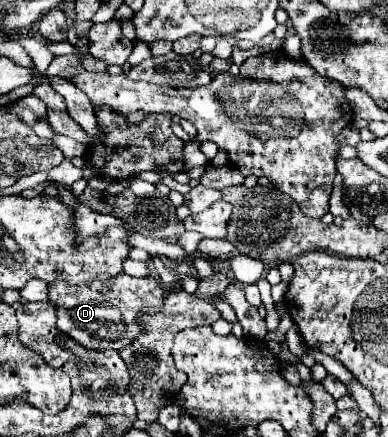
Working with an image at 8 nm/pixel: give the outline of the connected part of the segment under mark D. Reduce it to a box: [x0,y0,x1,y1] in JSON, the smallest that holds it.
[49,273,181,351]

